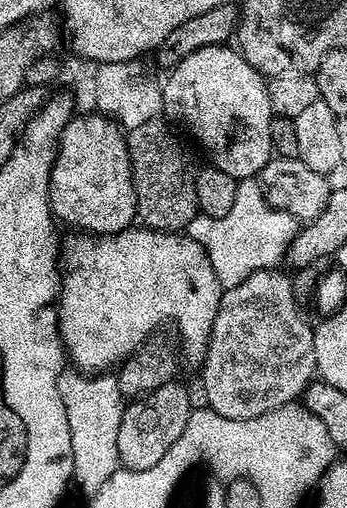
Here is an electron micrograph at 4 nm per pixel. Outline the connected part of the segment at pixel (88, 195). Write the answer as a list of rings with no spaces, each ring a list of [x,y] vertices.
[[[92,112],[74,118],[65,125],[61,143],[57,145],[57,159],[51,168],[49,181],[49,209],[58,223],[66,222],[81,232],[91,234],[118,234],[134,225],[137,215],[135,184],[132,162],[129,159],[126,131],[112,118]]]

